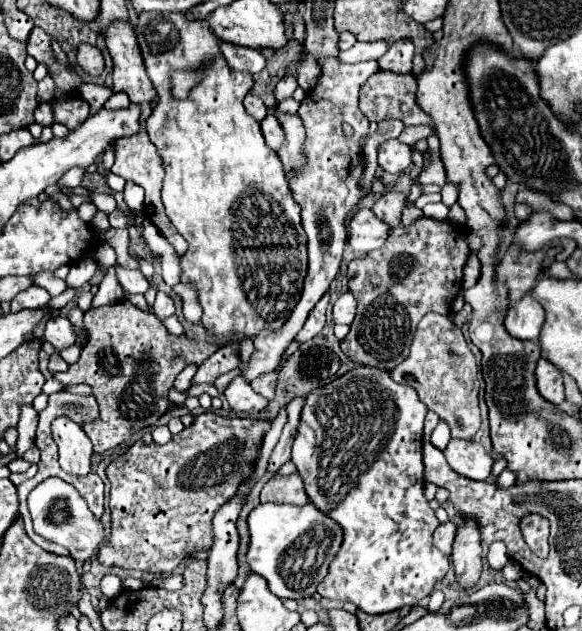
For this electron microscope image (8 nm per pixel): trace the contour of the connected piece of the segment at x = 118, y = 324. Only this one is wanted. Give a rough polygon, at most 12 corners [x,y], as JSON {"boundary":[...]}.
{"boundary":[[123,299],[85,313],[89,341],[59,383],[87,383],[95,453],[171,407],[187,363],[219,343],[167,333]]}

